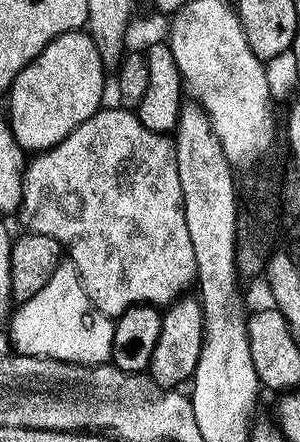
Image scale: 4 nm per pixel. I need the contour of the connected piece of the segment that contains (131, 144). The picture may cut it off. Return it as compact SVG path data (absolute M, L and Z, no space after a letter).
M117 107L118 109L106 108L101 108L93 113L87 121L80 123L80 127L73 129L59 145L35 152L29 158L26 167L26 178L24 179L24 191L22 192L20 218L22 217L23 223L26 224L25 228L29 232L54 237L63 247L70 248L71 245L74 248L72 260L74 266L78 268L78 276L82 279L82 286L88 295L88 299L102 314L111 319L117 319L130 306L148 304L162 307L171 301L178 300L188 290L191 290L197 282L198 267L191 235L188 231L173 138L167 134L154 132L150 128L144 127L133 110L125 107Z

